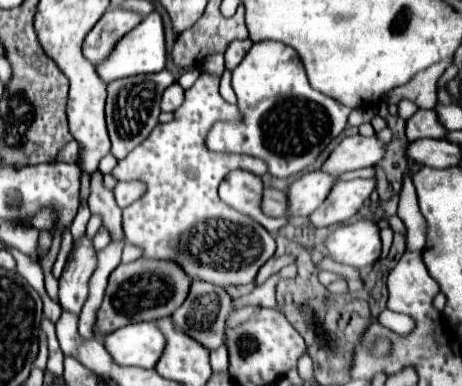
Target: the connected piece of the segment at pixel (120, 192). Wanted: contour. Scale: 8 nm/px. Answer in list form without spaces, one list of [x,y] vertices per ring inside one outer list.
[[[119,182],[115,188],[113,188],[113,194],[115,194],[115,200],[119,204],[119,208],[127,208],[129,204],[133,204],[141,194],[145,192],[145,186],[141,182]]]

